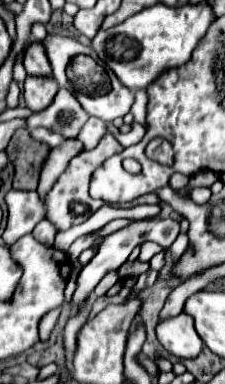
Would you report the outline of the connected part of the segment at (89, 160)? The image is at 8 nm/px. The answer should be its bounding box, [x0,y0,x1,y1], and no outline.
[46,132,122,232]

